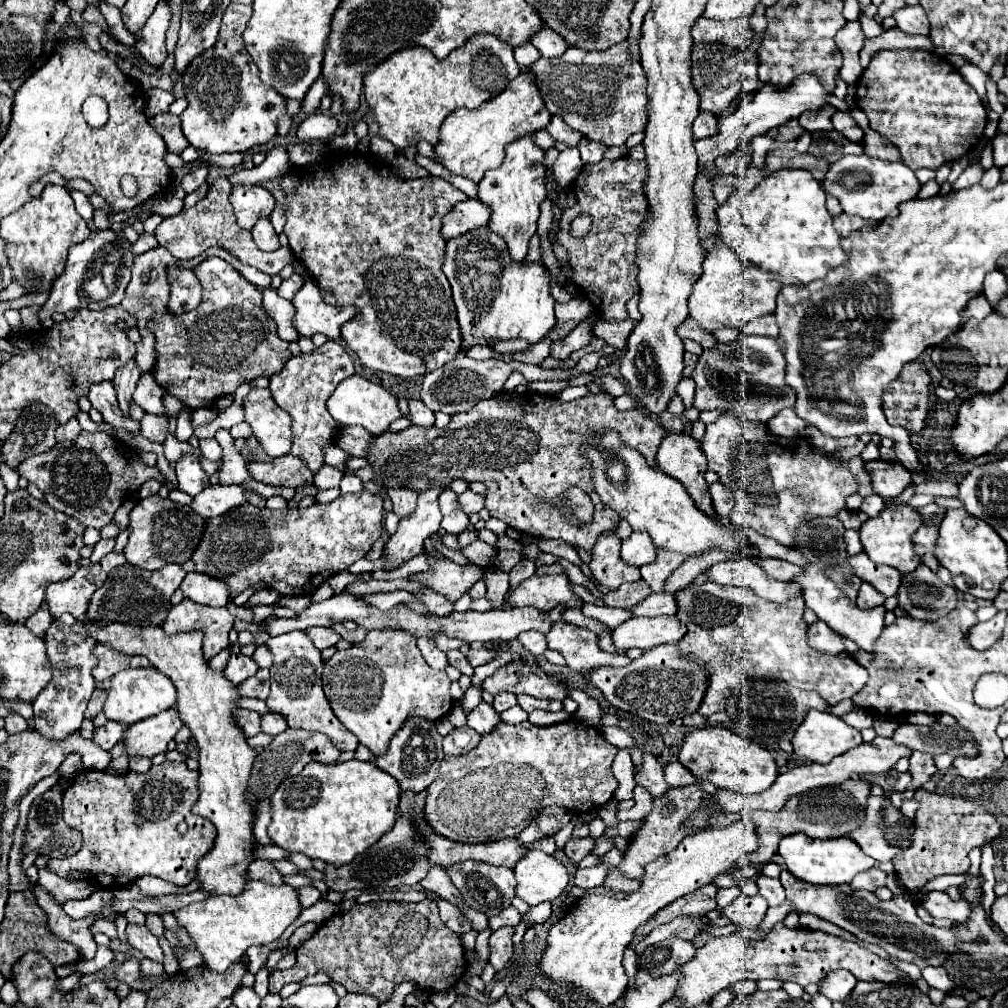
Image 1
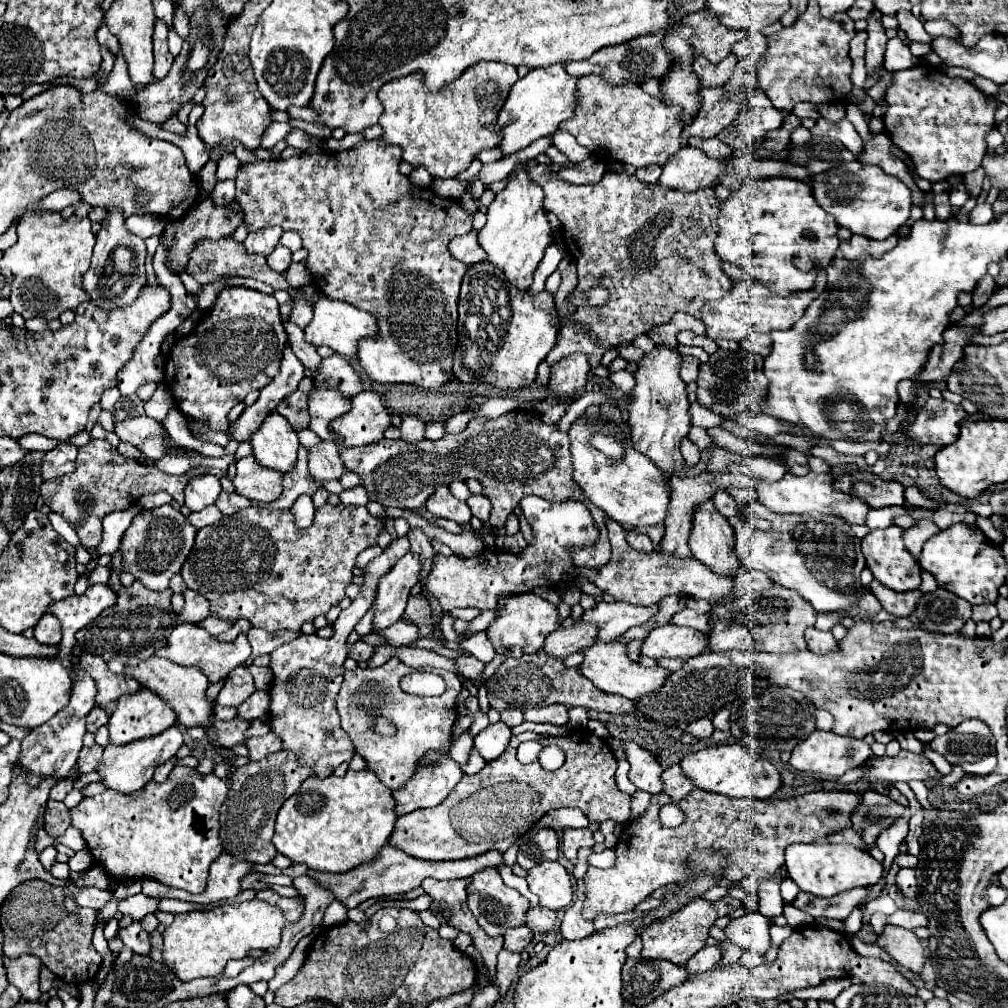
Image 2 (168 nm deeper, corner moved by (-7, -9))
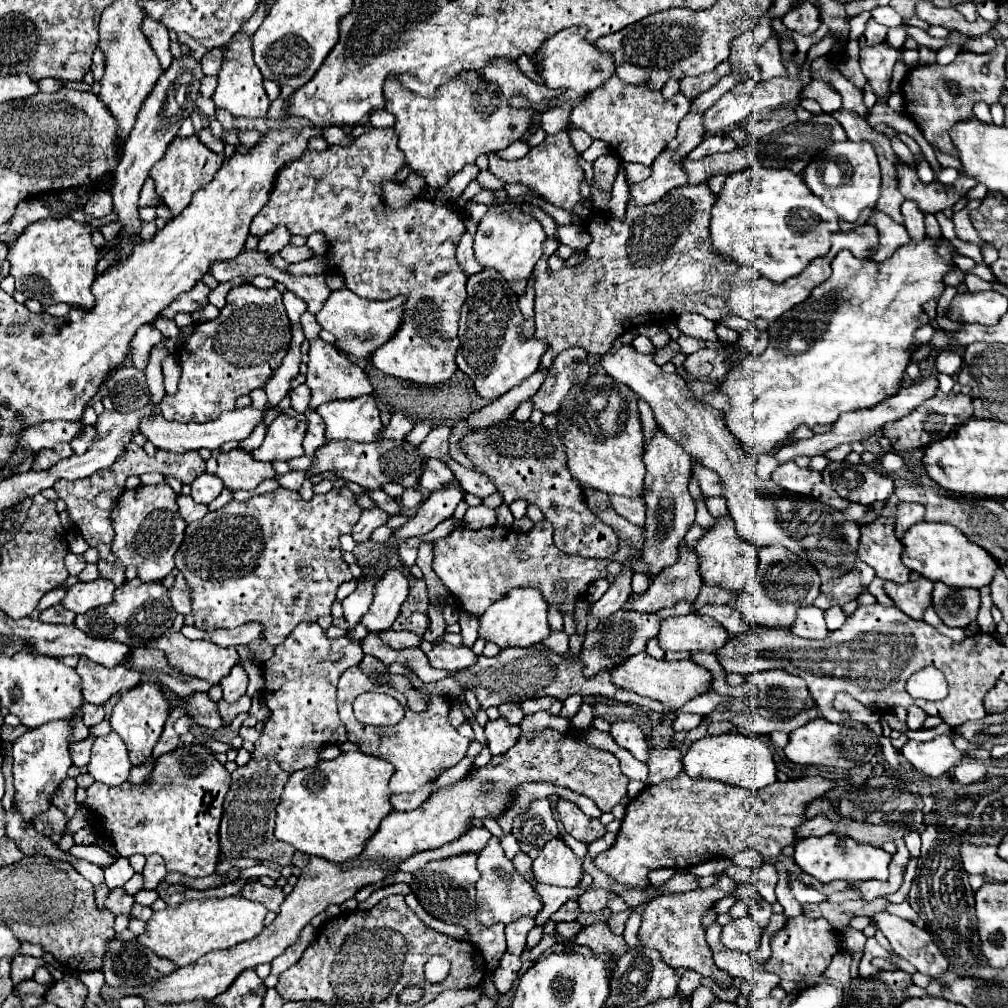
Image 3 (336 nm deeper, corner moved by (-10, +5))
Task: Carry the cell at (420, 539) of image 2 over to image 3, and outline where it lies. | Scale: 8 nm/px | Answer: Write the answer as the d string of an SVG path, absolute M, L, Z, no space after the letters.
M430 604L430 628L424 634L424 640L428 640L430 644L436 644L438 638L446 630L446 622L442 618L442 608L444 608L444 604Z

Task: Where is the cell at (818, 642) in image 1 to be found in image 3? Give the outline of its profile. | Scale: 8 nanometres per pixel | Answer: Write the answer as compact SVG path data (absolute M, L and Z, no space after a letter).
M816 606L798 608L798 618L790 626L790 632L800 638L824 638L828 634L824 612Z

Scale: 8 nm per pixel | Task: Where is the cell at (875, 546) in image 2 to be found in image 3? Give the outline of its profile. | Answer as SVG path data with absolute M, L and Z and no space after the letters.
M878 518L868 526L860 526L860 544L858 544L858 558L876 570L876 576L882 580L892 580L896 584L906 584L910 570L902 564L900 554L904 546L894 534L894 518Z

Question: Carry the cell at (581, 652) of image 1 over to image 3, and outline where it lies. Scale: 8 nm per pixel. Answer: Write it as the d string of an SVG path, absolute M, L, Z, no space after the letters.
M646 652L630 656L618 668L610 670L610 674L612 674L614 684L618 684L620 688L628 688L640 696L648 696L652 700L658 700L668 710L680 708L684 702L708 692L712 686L712 674L706 668L702 668L694 662L688 662L688 660L674 660L674 662L656 660Z

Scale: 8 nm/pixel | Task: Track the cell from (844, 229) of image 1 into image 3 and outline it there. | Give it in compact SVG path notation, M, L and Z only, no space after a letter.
M874 212L872 218L870 218L870 224L876 224L876 228L880 232L880 244L878 244L876 254L872 256L872 260L876 260L876 262L882 262L882 260L890 258L896 252L896 248L910 242L910 236L908 236L906 228L896 224L890 216Z

